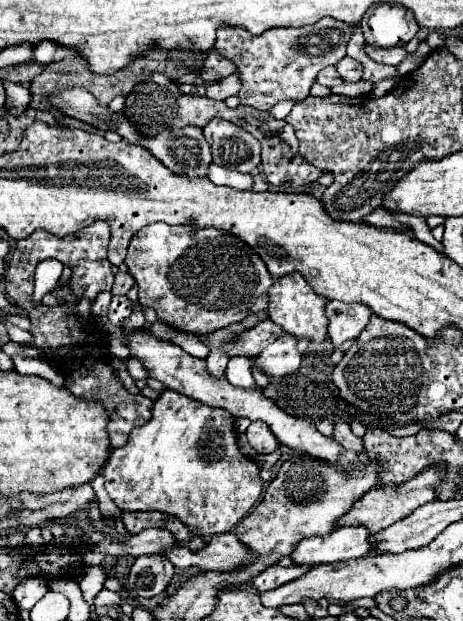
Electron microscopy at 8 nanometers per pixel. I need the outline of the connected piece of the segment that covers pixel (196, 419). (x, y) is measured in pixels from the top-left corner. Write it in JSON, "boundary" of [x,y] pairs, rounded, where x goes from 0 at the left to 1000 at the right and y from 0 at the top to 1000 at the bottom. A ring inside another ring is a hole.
{"boundary":[[[369,626],[330,646],[326,675],[292,688],[266,720],[240,723],[222,768],[261,823],[352,823],[391,836],[421,862],[503,852],[568,787],[559,752],[516,726],[499,665]]]}

